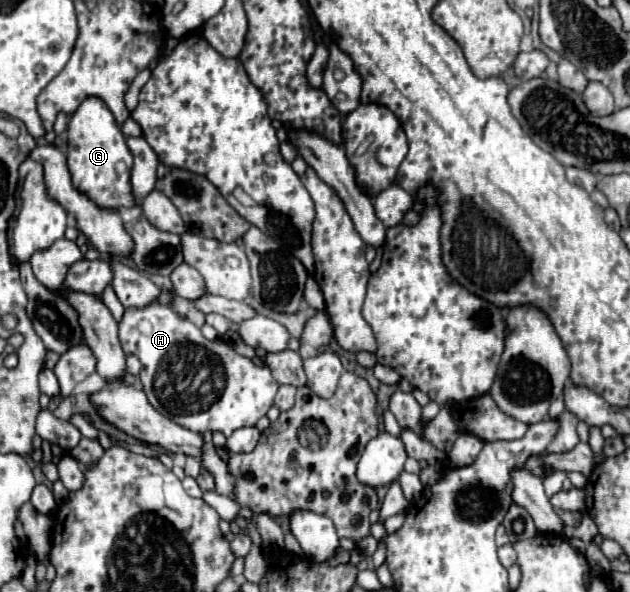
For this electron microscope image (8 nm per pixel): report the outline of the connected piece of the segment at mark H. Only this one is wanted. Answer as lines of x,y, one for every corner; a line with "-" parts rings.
153,302
145,308
125,308
125,314
119,322
119,342
125,356
133,354
141,362
139,378
151,406
155,406
155,410
159,410
165,418
193,432
223,432
229,438
237,428
255,426
257,420
263,418
273,406
279,384
267,366
257,366
251,358
237,354
231,344
221,338
207,340
201,334
201,328
197,328
187,318
179,318
169,306
161,302

